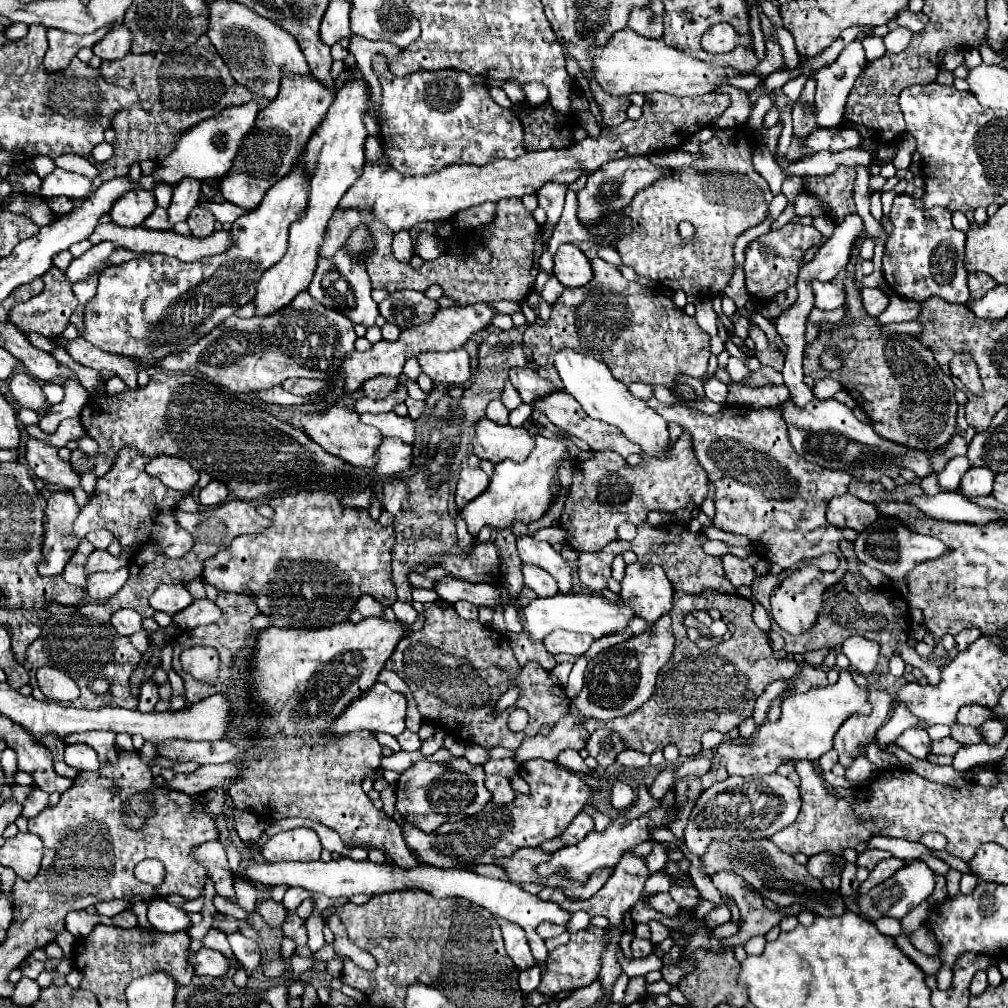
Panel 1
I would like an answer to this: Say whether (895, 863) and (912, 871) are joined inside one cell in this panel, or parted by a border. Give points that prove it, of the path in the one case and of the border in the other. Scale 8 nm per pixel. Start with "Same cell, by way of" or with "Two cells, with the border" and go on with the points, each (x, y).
Two cells, with the border (859, 894), (865, 895), (875, 886), (887, 881), (887, 878), (890, 878), (901, 866), (904, 866), (904, 861)

